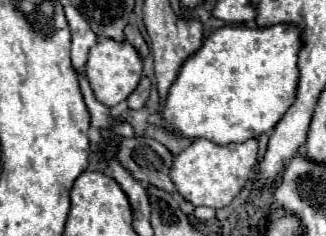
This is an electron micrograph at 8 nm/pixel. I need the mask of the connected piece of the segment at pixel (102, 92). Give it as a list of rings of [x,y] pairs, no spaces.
[[[100,38],[97,45],[89,51],[85,73],[87,73],[87,79],[95,93],[95,99],[107,107],[113,107],[113,105],[125,101],[135,91],[135,87],[141,79],[141,73],[143,73],[143,63],[141,63],[141,57],[137,55],[135,47],[129,41],[119,43],[113,39]]]

